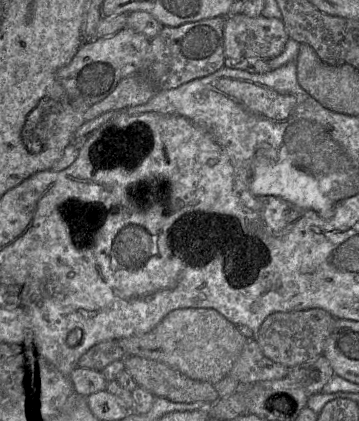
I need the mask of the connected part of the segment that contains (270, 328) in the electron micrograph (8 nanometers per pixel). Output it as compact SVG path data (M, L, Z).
M320 308L275 313L262 323L256 341L267 358L291 369L323 354L337 320Z

